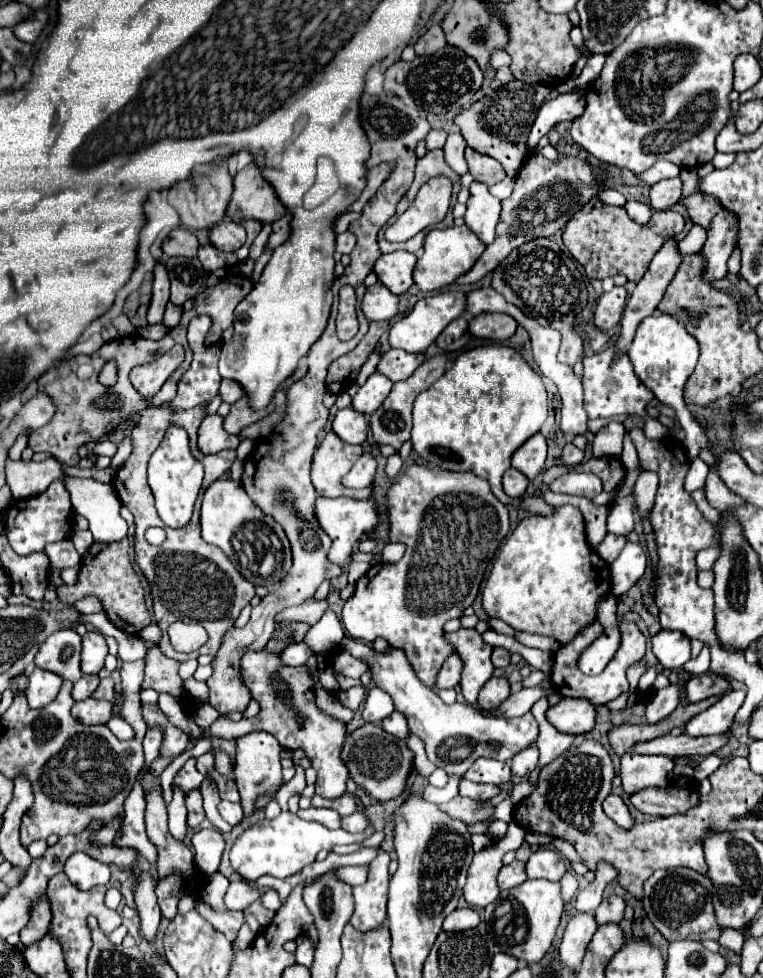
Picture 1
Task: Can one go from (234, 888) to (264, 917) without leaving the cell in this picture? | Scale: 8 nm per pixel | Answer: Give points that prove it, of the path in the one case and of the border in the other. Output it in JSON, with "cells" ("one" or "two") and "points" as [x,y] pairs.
{"cells":"two","points":[[244,912],[255,901],[260,900]]}

